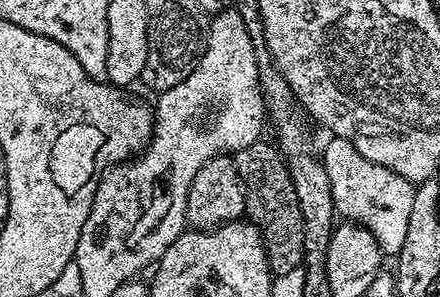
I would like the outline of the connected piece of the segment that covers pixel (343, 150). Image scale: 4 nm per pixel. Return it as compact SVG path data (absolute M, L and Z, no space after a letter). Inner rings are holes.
M332 136L329 141L324 149L322 147L321 156L325 171L329 175L329 187L333 191L336 214L348 222L364 225L377 239L382 254L397 255L401 247L405 247L405 235L409 235L409 215L413 212L416 186L401 175L397 175L389 167L365 159L365 155L361 155L361 151L357 151L357 147L353 147L353 144L345 139Z

